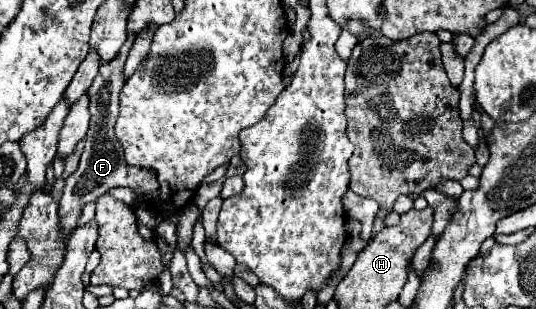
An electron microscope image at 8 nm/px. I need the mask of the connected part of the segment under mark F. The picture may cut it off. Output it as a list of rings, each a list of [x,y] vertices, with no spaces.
[[[128,36],[128,42],[122,46],[120,54],[116,60],[108,62],[108,66],[100,66],[98,76],[94,78],[88,96],[90,96],[90,130],[86,134],[86,146],[80,158],[80,166],[78,170],[66,180],[64,186],[64,194],[60,200],[60,238],[66,242],[70,238],[70,234],[76,230],[80,214],[82,214],[82,206],[88,202],[94,202],[96,198],[100,198],[102,194],[106,194],[110,188],[116,186],[128,186],[136,192],[138,200],[144,202],[144,194],[156,194],[156,176],[150,170],[140,170],[134,166],[128,166],[124,162],[122,150],[120,150],[120,142],[114,134],[114,124],[118,118],[118,94],[124,86],[124,62],[126,56],[130,52],[132,46],[132,36]]]

